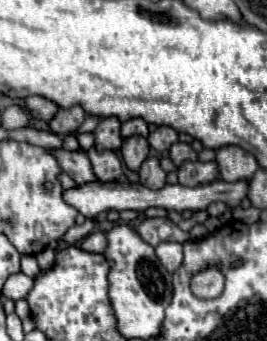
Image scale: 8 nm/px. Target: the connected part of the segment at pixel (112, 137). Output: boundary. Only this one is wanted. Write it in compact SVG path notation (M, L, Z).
M114 116L102 118L98 128L94 130L94 136L96 136L96 148L98 150L118 150L122 146L120 120Z

